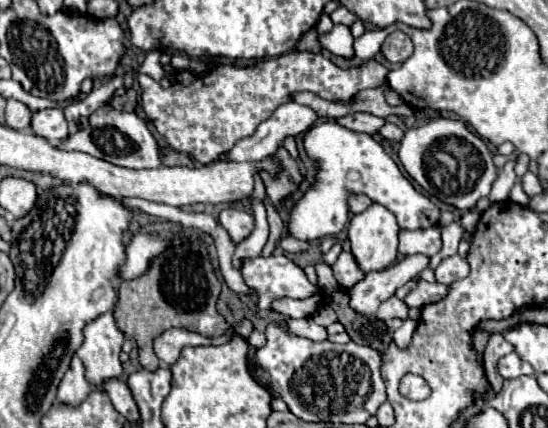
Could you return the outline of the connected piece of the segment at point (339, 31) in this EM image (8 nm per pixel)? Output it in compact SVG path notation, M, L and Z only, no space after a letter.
M333 25L329 33L319 35L321 47L339 57L353 57L353 35L347 25Z

